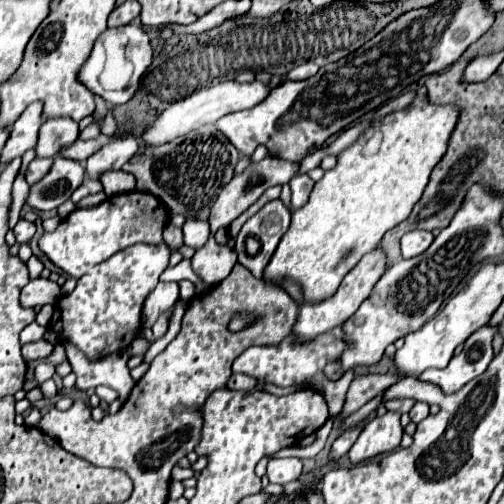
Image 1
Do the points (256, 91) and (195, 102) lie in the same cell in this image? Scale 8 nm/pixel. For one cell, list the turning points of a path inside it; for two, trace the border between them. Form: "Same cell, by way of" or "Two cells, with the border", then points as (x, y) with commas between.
Same cell, by way of (225, 93)

